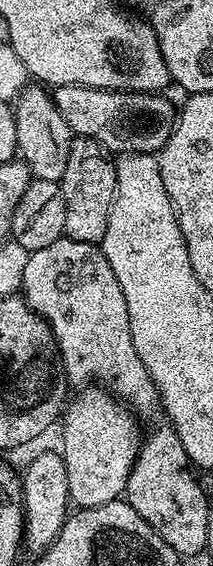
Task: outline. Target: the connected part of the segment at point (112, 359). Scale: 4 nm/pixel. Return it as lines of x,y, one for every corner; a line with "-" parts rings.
61,236
58,242
42,246
42,250
31,253
26,270
20,279
20,288
25,300
34,312
40,313
50,326
60,351
60,367
67,383
88,386
95,382
109,391
121,404
127,406
137,417
152,416
160,408
160,391
154,386
130,334
130,314
126,314
126,298
122,298
122,286
106,262
100,244
74,242
68,236

